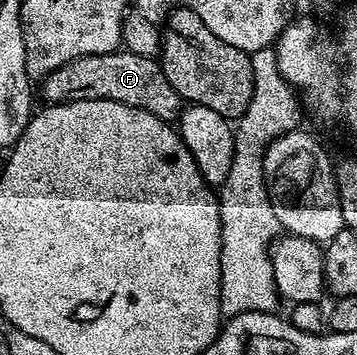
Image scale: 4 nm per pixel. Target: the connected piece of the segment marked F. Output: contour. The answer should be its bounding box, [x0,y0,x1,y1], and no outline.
[39,51,183,123]

